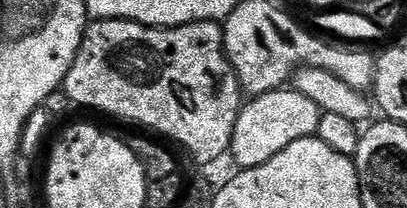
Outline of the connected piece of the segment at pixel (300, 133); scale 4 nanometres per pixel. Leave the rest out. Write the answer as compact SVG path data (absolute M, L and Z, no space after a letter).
M294 87L275 89L269 93L257 93L252 101L241 108L238 123L232 136L232 156L241 169L262 167L262 163L270 163L278 151L286 151L290 143L298 143L298 139L314 137L320 131L320 108L314 99L306 99Z

